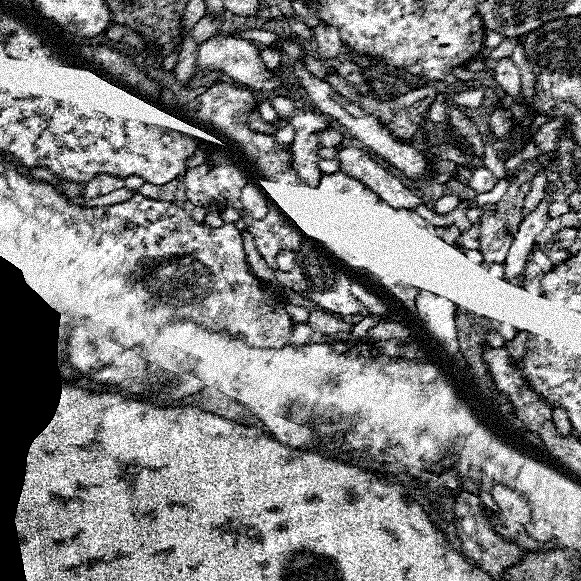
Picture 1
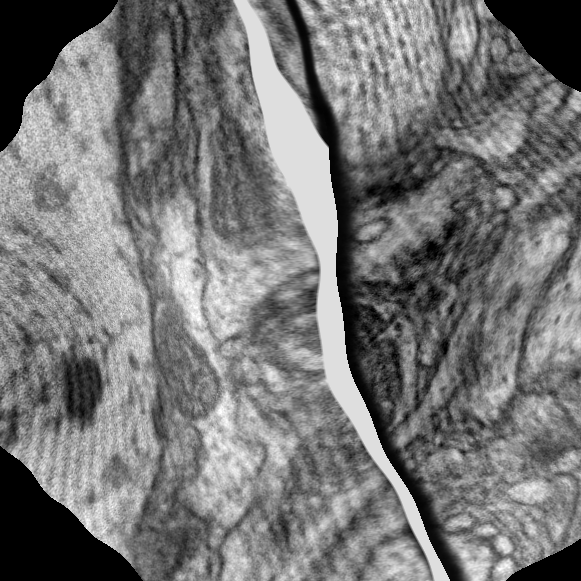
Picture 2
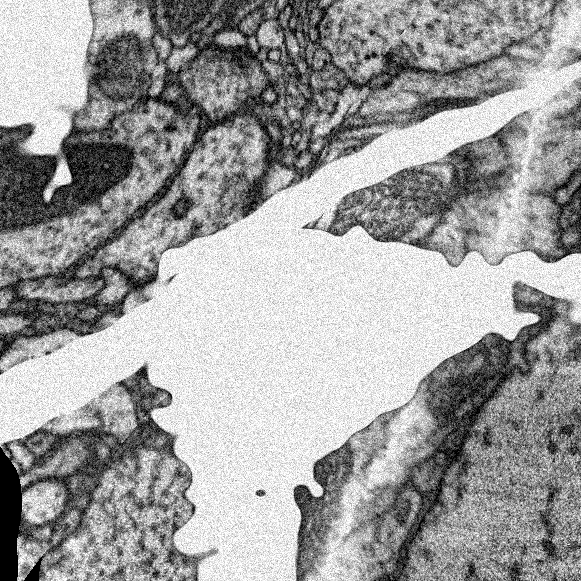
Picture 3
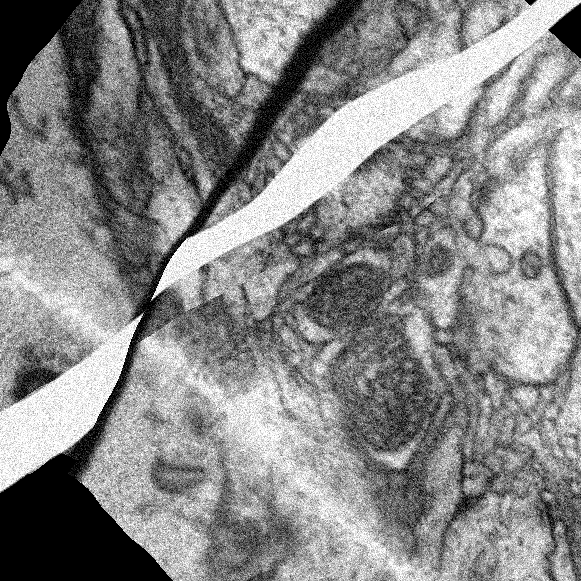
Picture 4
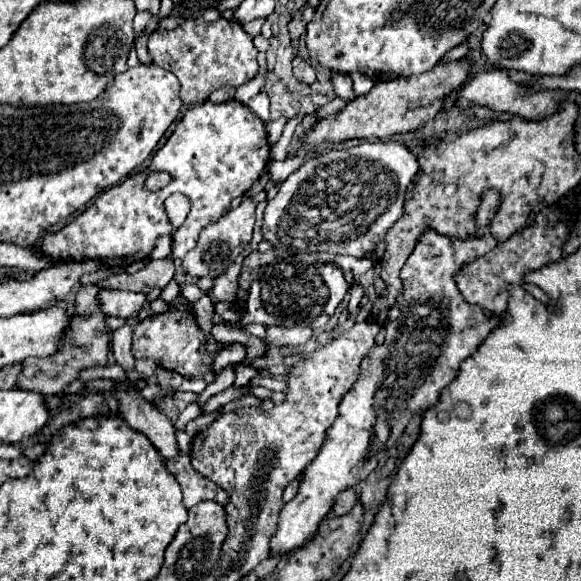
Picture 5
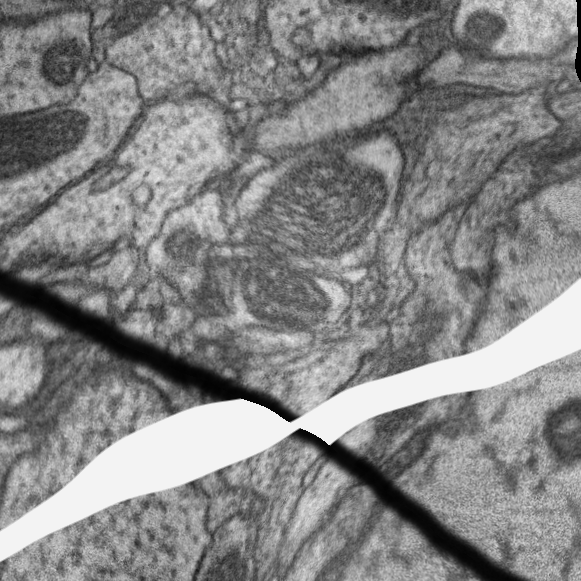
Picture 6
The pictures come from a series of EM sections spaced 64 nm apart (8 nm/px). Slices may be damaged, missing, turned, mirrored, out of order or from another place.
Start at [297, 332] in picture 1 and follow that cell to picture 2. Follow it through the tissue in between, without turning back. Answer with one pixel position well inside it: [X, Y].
[230, 349]

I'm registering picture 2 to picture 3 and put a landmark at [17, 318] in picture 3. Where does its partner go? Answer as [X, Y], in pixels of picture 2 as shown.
[562, 133]

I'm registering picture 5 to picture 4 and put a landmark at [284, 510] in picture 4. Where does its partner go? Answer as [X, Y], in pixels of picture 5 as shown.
[518, 222]

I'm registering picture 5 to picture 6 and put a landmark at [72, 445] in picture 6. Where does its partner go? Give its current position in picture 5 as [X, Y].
[67, 475]

